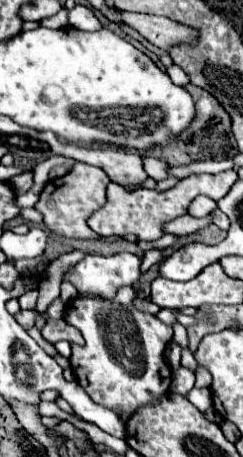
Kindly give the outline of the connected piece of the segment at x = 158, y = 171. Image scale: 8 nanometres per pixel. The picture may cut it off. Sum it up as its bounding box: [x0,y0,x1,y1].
[142,156,168,182]

